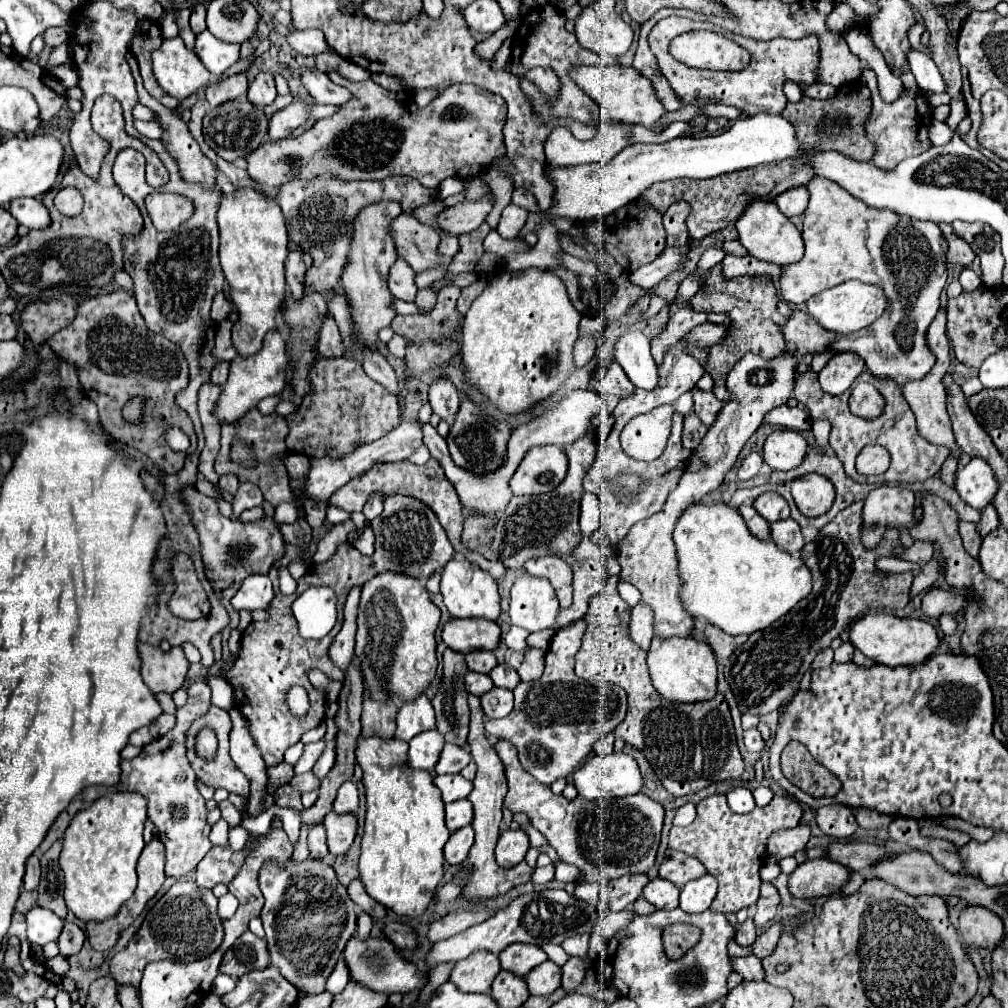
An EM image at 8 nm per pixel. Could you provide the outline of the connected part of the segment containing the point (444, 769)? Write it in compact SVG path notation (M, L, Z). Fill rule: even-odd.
M445 744L443 754L435 766L435 774L457 774L471 762L471 754L455 744Z

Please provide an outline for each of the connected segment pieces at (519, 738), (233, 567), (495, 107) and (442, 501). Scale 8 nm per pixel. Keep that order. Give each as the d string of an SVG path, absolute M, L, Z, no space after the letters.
M579 618L557 630L545 654L547 666L543 676L535 682L519 682L513 690L513 712L501 720L485 722L487 734L511 740L519 750L523 768L547 786L571 774L593 752L593 744L615 730L627 712L627 694L621 686L611 682L585 682L575 676L575 654L581 648L585 628L585 618Z
M181 490L181 496L191 514L191 522L199 534L205 576L213 588L225 590L231 584L241 584L251 574L267 574L273 562L283 554L283 538L273 520L273 506L263 506L267 514L265 520L243 524L221 516L217 504L197 490Z
M329 70L327 76L349 88L355 98L347 106L339 108L331 118L317 120L307 132L297 138L285 138L279 142L265 142L247 156L247 172L257 184L267 184L279 188L283 182L295 178L313 178L313 176L337 176L341 180L381 180L395 174L409 174L421 180L423 186L437 188L445 178L465 178L473 168L489 166L493 158L505 154L503 144L503 124L507 118L507 104L499 94L487 92L473 84L455 84L439 94L429 106L417 108L411 94L389 92L387 88L375 84L373 80L351 82Z
M429 460L425 466L415 466L415 464L409 464L409 462L395 462L395 464L379 464L379 466L373 466L371 470L367 470L367 474L351 480L347 486L343 486L341 490L337 490L329 500L327 504L329 506L337 506L345 512L361 512L367 498L373 494L373 492L381 492L383 496L389 496L389 494L405 494L405 496L413 496L413 498L419 498L423 500L427 506L433 508L433 512L437 514L439 522L443 524L453 548L457 552L463 552L465 558L473 564L477 564L481 569L487 571L496 581L499 581L505 574L505 566L500 561L491 561L483 558L483 554L479 552L471 552L471 550L465 550L459 542L459 534L463 532L463 504L459 502L459 496L457 492L453 490L453 484L447 480L441 464L437 460Z

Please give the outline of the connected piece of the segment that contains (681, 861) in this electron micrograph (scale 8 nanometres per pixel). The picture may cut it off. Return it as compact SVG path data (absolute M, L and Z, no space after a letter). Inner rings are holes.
M667 850L665 860L659 866L659 878L665 878L679 888L683 888L687 882L691 882L703 874L707 874L707 870L697 858L675 852L675 850Z

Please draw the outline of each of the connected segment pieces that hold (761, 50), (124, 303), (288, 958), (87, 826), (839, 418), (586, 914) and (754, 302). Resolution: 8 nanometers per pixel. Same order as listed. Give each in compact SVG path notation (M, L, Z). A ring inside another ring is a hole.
M669 16L669 18L659 20L651 32L651 48L653 48L653 54L657 56L659 68L661 68L663 76L669 80L671 88L683 98L685 104L705 102L705 100L713 98L723 104L739 108L745 116L755 116L761 112L779 114L785 108L785 94L783 94L785 82L795 82L799 86L811 86L811 84L819 82L821 58L819 58L819 36L817 34L809 34L801 40L775 38L769 42L755 42L755 40L743 38L739 34L727 32L729 40L737 42L751 54L751 62L741 72L713 72L713 70L695 70L691 66L683 66L675 58L671 58L669 42L675 36L679 36L683 32L691 32L691 30L717 30L717 28L713 28L713 24L709 20L695 22L689 18Z
M115 290L111 294L83 300L77 306L75 320L67 328L53 334L47 344L65 362L77 366L85 396L97 404L99 422L111 436L147 456L167 474L181 470L183 452L175 452L169 446L165 432L171 426L181 428L183 408L177 406L175 394L187 386L187 362L177 344L171 344L163 336L147 330L135 298L129 292ZM131 396L143 396L145 400L141 426L131 426L121 416L121 408Z
M289 858L283 866L265 862L259 870L259 888L265 896L261 920L273 966L281 970L299 994L321 994L343 946L357 926L357 910L353 910L355 904L345 886L335 878L331 864L317 858L307 858L303 862Z
M109 792L87 810L77 812L63 836L59 864L65 872L65 902L83 922L109 918L135 894L137 860L143 850L143 826L147 820L147 798L139 792Z
M805 370L805 372L795 372L795 388L793 388L793 396L805 404L809 408L809 416L813 420L829 420L831 422L831 436L829 436L829 444L835 450L837 458L843 462L845 472L849 478L853 478L855 482L877 482L877 484L885 484L885 482L903 482L903 484L911 484L911 482L923 482L931 476L935 476L943 464L943 460L951 454L951 450L947 446L935 446L929 440L925 440L923 436L919 436L917 428L915 428L915 416L907 404L907 400L901 394L901 388L891 380L891 378L877 378L873 376L869 370L861 372L857 376L855 382L871 382L887 400L885 412L879 418L873 420L865 420L859 416L853 416L851 420L851 410L849 410L849 396L851 390L843 392L841 396L829 396L821 390L819 380L817 380L817 372L813 370ZM867 444L881 444L883 448L889 450L891 454L891 466L885 474L879 476L861 476L855 470L855 458L861 452L863 446Z
M565 890L529 892L529 894L521 894L515 900L511 900L505 908L497 910L485 922L475 924L467 928L465 932L459 932L447 940L437 942L431 954L427 956L427 960L429 960L429 966L435 966L439 962L457 962L481 948L491 950L493 954L499 954L513 942L529 942L535 946L543 946L547 942L561 944L565 938L571 938L577 934L591 934L597 918L599 916L597 916L597 908L593 902L579 900L567 894Z
M721 264L711 270L707 276L705 286L689 300L689 304L695 310L705 310L705 312L727 312L731 318L731 332L729 336L721 342L711 346L709 358L707 358L707 372L713 376L713 394L722 402L731 399L731 395L726 387L726 378L733 366L747 352L759 354L763 358L775 358L785 354L785 340L781 334L781 328L771 320L771 314L777 308L777 292L773 286L771 276L741 276L727 280L721 274Z

